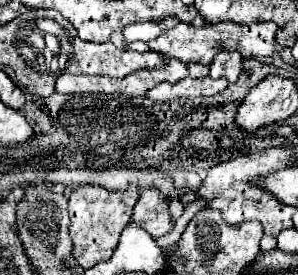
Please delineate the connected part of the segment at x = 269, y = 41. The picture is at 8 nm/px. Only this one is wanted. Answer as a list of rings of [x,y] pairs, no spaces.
[[[178,23],[168,33],[148,41],[148,47],[162,55],[176,57],[186,63],[194,61],[202,65],[210,65],[212,57],[220,51],[238,51],[242,57],[270,57],[278,47],[278,43],[274,41],[276,29],[278,27],[274,23],[254,23],[250,27],[244,27],[238,23],[218,23],[218,25],[204,25],[200,29],[186,23]]]

